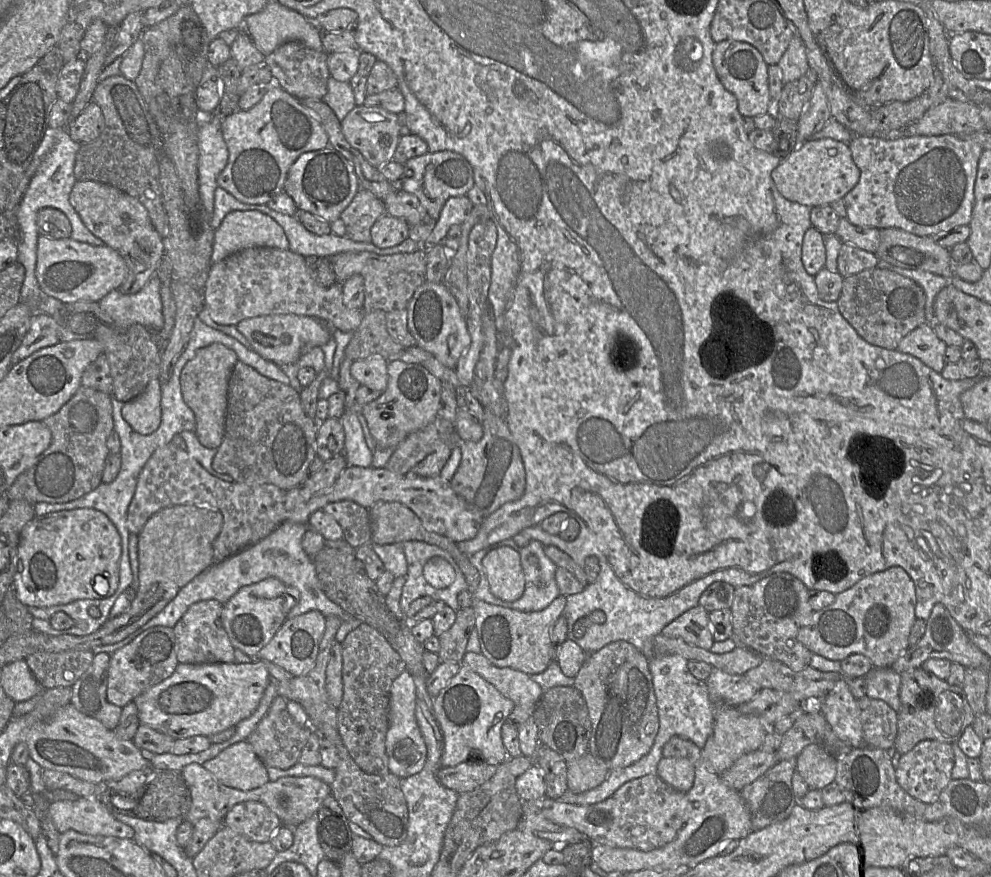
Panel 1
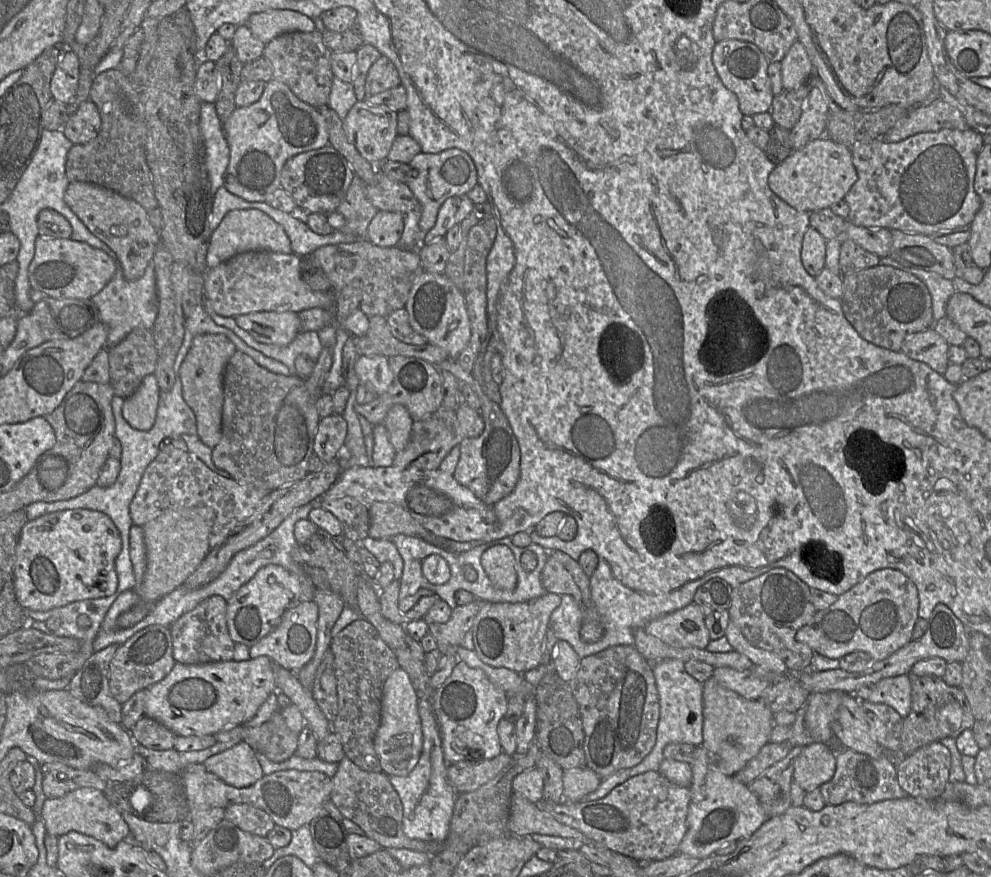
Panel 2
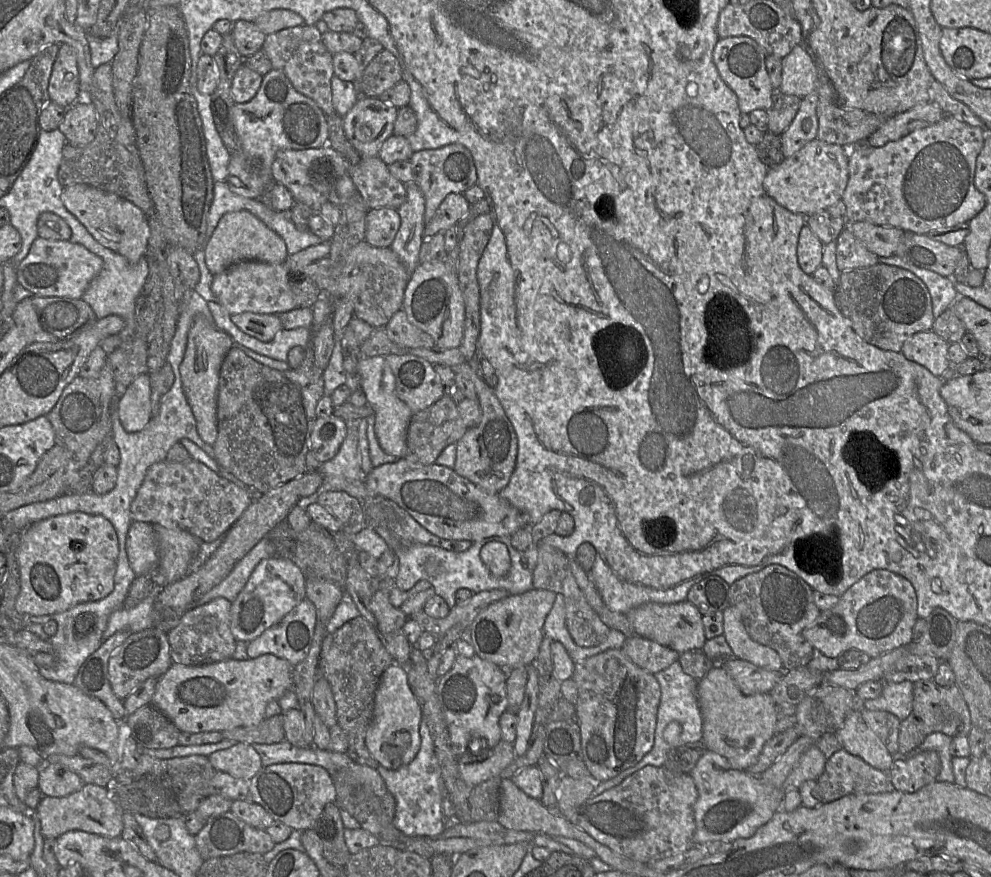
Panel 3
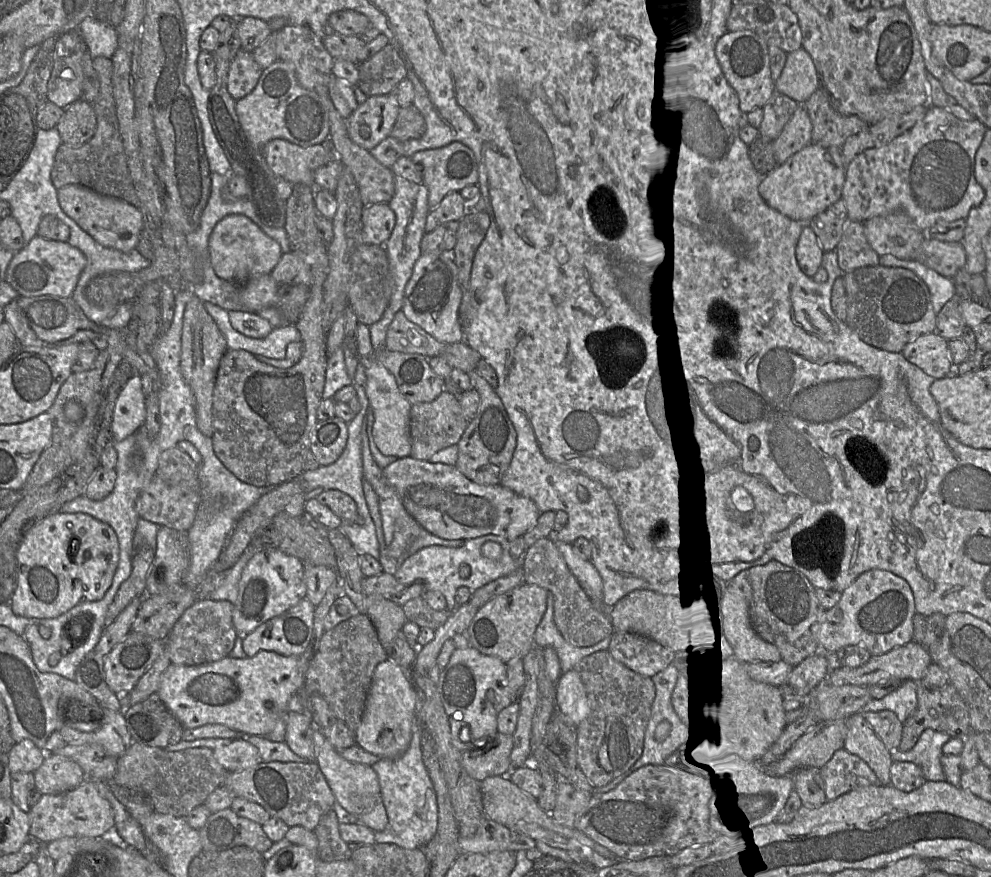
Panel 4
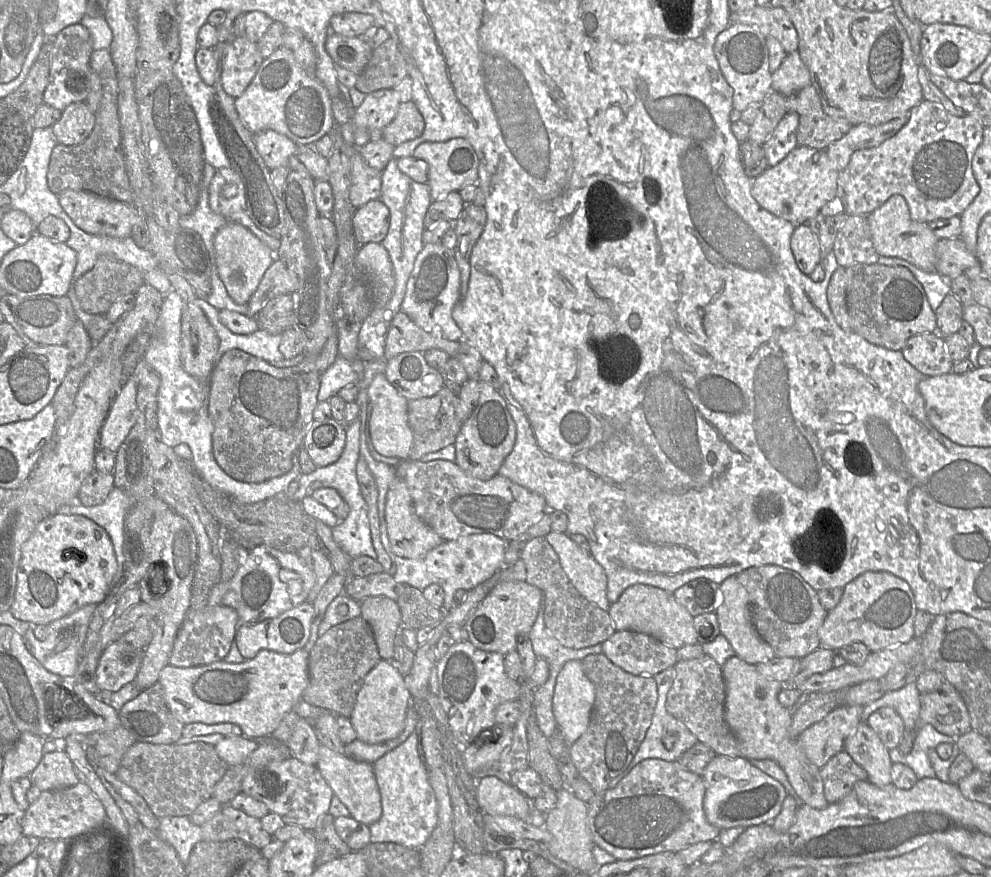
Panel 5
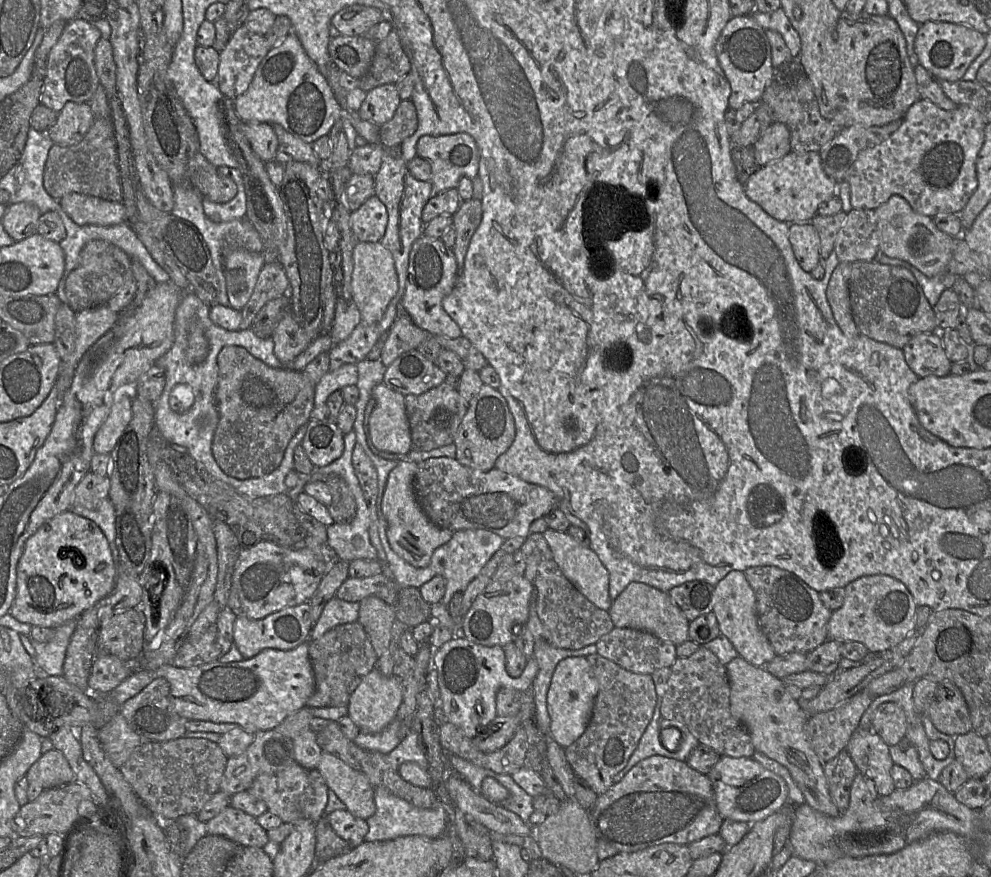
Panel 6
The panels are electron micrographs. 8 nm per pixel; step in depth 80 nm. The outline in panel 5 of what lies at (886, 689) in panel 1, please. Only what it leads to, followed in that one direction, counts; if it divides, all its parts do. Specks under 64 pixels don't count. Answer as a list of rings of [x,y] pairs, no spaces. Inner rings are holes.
[[[911,682],[898,690],[886,692],[880,699],[864,706],[861,722],[866,722],[871,713],[882,707],[893,708],[901,716],[906,730],[915,729],[920,713],[920,693],[916,683]]]

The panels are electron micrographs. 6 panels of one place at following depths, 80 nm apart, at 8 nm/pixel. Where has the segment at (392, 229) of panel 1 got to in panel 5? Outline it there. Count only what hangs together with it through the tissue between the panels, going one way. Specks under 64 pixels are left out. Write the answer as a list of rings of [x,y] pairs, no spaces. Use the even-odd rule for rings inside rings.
[[[371,200],[356,209],[352,226],[358,245],[381,243],[390,225],[390,211],[381,200]]]

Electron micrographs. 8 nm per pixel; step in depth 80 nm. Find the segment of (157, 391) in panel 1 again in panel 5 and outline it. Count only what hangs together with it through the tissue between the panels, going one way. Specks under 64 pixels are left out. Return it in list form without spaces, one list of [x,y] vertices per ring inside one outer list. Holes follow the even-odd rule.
[[[134,376],[125,380],[100,428],[98,449],[115,453],[121,446],[137,419],[137,391]]]

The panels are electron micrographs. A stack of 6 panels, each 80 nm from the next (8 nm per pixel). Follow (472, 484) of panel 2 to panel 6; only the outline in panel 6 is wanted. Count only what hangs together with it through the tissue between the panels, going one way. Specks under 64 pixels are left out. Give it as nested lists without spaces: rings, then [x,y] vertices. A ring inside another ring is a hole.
[[[483,384],[477,396],[469,403],[454,440],[456,459],[464,466],[487,472],[495,467],[497,458],[515,439],[513,415],[507,401],[498,389]]]

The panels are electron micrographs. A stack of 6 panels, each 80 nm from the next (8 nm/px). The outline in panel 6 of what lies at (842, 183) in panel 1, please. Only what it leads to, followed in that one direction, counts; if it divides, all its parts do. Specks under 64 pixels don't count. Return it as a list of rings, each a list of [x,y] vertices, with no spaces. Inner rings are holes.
[[[792,152],[760,167],[744,185],[747,197],[773,218],[788,223],[807,223],[819,205],[836,193],[836,184],[822,169],[819,152]]]

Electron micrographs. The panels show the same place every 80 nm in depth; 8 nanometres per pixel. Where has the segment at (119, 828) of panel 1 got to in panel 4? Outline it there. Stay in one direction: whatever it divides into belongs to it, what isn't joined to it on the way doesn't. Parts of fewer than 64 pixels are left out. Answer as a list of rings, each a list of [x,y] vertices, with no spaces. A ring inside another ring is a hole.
[[[86,779],[78,787],[60,794],[42,794],[29,811],[31,838],[41,843],[64,837],[106,837],[115,828],[112,807],[97,790],[93,780]]]

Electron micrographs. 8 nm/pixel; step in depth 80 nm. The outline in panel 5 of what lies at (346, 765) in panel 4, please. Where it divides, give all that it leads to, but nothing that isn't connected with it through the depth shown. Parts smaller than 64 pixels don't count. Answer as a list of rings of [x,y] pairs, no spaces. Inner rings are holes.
[[[320,744],[317,768],[334,795],[349,810],[350,816],[365,825],[377,822],[382,815],[381,795],[372,764],[340,754]]]

